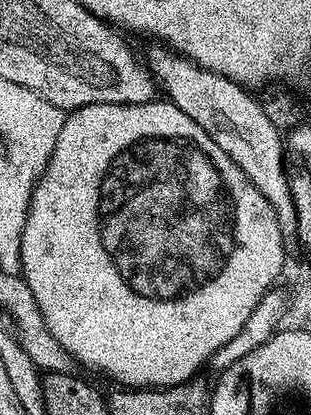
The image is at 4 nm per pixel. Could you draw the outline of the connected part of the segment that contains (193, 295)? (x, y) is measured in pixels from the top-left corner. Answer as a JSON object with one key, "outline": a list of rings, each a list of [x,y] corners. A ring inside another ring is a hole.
{"outline":[[[155,99],[139,105],[85,105],[67,112],[65,119],[64,127],[60,127],[60,135],[56,139],[56,147],[52,151],[52,159],[48,159],[48,167],[42,172],[38,182],[34,184],[32,199],[28,207],[28,219],[24,223],[24,235],[20,239],[20,259],[22,260],[20,276],[23,281],[28,283],[28,287],[32,287],[32,295],[36,298],[36,307],[40,307],[40,315],[44,315],[44,323],[48,327],[48,331],[52,331],[56,343],[60,343],[60,347],[64,347],[64,351],[68,351],[68,355],[72,355],[79,366],[87,365],[88,368],[95,369],[96,372],[103,373],[104,376],[111,377],[114,381],[119,381],[119,386],[129,387],[134,391],[169,389],[173,385],[187,384],[193,378],[190,376],[205,361],[206,364],[213,362],[216,351],[220,351],[231,339],[236,339],[236,335],[240,335],[240,331],[248,323],[248,315],[252,315],[252,311],[256,311],[262,296],[270,289],[275,288],[277,281],[274,280],[281,275],[282,268],[286,265],[287,245],[280,231],[276,211],[272,211],[272,203],[268,203],[268,199],[264,199],[264,195],[260,195],[260,191],[256,191],[252,179],[248,179],[248,175],[244,175],[244,171],[240,171],[240,167],[236,167],[236,163],[232,163],[232,159],[228,159],[228,155],[224,155],[224,151],[220,151],[220,147],[216,147],[216,143],[212,143],[208,131],[204,131],[204,127],[192,123],[192,119],[188,119],[188,115],[184,115],[184,111],[180,111],[180,107],[173,105],[169,99]]]}

